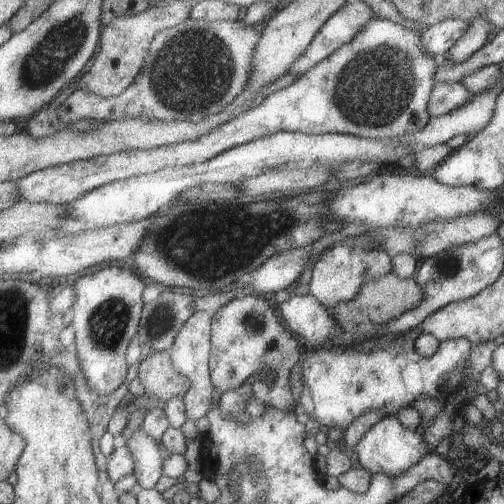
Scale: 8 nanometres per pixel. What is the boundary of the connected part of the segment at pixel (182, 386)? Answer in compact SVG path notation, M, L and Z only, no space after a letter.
M154 351L149 356L142 355L138 361L137 378L144 386L144 392L158 398L162 407L172 396L183 396L188 389L189 381L182 374L179 374L173 367L168 351Z

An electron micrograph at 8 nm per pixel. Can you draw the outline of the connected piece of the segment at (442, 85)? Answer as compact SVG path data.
M440 82L432 86L427 112L430 117L450 113L470 101L471 93L459 82Z

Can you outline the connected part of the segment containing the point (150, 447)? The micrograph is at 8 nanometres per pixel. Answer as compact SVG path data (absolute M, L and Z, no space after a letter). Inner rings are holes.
M142 431L133 432L125 442L134 460L134 471L138 489L153 489L162 475L162 454L160 446Z

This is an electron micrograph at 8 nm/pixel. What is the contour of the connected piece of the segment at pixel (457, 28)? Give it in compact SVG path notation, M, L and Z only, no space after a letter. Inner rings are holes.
M447 19L425 26L420 35L420 43L429 56L439 58L463 36L469 25L469 21Z

